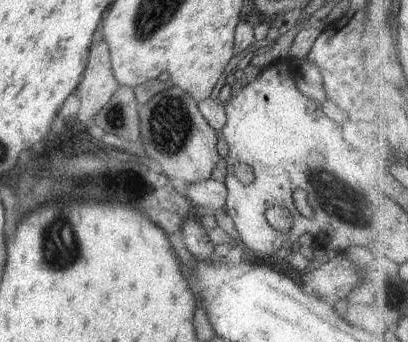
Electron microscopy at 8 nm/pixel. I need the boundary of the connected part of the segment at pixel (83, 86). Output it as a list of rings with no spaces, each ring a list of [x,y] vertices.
[[[105,40],[91,46],[91,56],[83,74],[83,80],[77,88],[81,96],[81,120],[92,123],[93,117],[110,101],[120,87],[112,69],[109,48]]]

